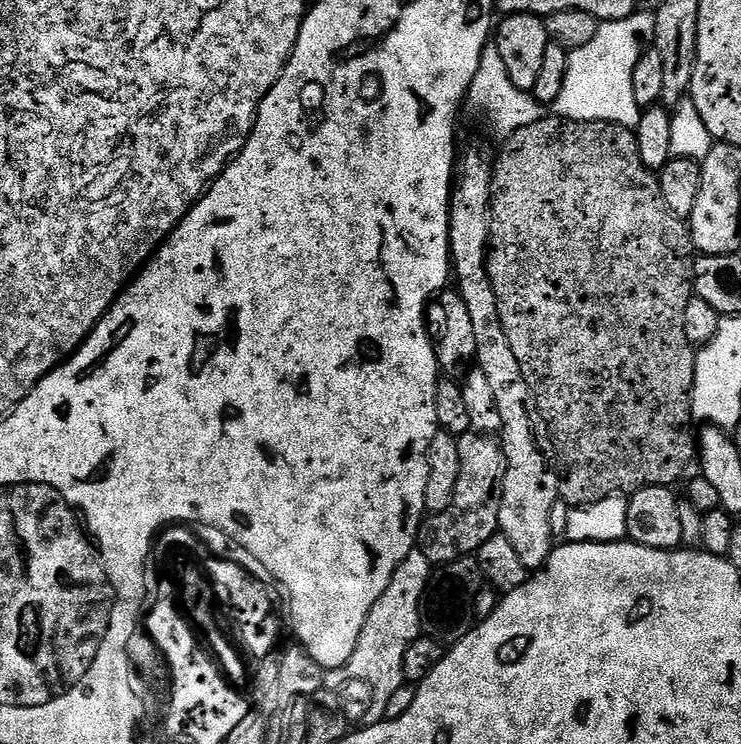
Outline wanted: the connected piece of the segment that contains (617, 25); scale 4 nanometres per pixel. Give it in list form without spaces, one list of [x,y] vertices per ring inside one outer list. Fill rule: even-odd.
[[[637,10],[621,20],[606,20],[586,46],[568,53],[566,82],[558,101],[559,115],[577,120],[601,120],[636,129],[642,109],[634,102],[634,66],[644,49],[656,39],[656,17],[651,11]]]

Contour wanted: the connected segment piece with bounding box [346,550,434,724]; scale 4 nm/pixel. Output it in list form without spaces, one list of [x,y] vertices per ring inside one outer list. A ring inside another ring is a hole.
[[[418,550],[406,554],[402,562],[394,570],[394,578],[390,578],[390,586],[374,602],[374,610],[370,610],[370,618],[366,618],[366,626],[362,626],[362,634],[358,638],[358,646],[354,646],[354,654],[346,665],[346,676],[350,680],[370,682],[370,690],[374,690],[374,706],[368,715],[368,724],[379,724],[385,719],[386,704],[398,688],[406,684],[402,674],[402,658],[406,658],[406,650],[410,650],[410,642],[422,635],[420,627],[420,599],[428,588],[428,581],[434,575],[434,566]]]

